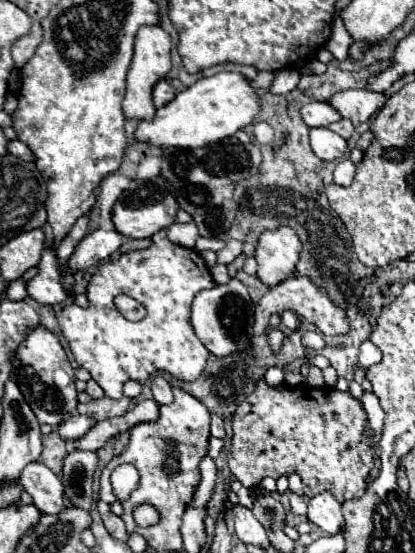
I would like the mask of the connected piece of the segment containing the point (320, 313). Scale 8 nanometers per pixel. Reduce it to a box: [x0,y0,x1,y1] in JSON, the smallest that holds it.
[253,276,349,336]

